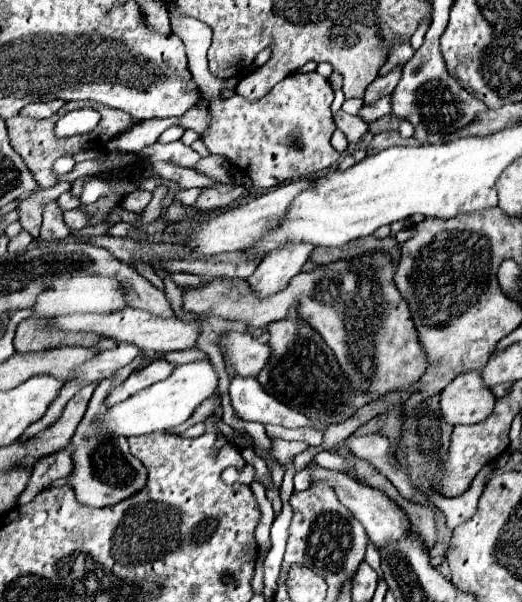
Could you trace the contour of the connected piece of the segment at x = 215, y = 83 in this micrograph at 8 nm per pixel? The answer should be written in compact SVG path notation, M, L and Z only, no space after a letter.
M171 16L171 28L173 34L177 34L183 40L185 52L187 52L187 64L189 64L189 72L193 74L193 80L199 84L201 96L207 102L213 96L219 96L223 86L227 88L235 88L237 86L237 78L231 80L219 80L215 78L209 68L207 68L207 50L211 44L211 30L193 18L185 18L185 16Z

